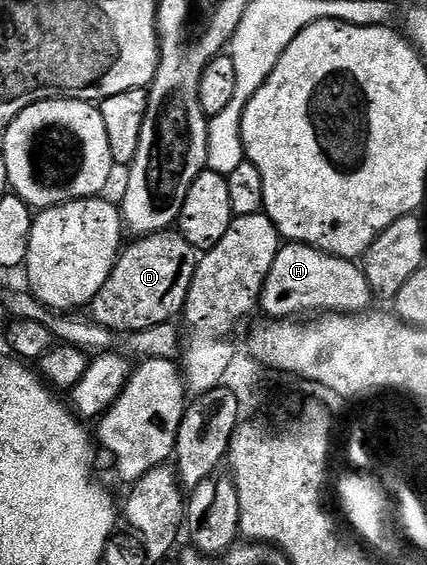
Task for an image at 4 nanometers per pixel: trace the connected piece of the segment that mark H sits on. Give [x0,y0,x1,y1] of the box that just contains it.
[260,242,375,320]

